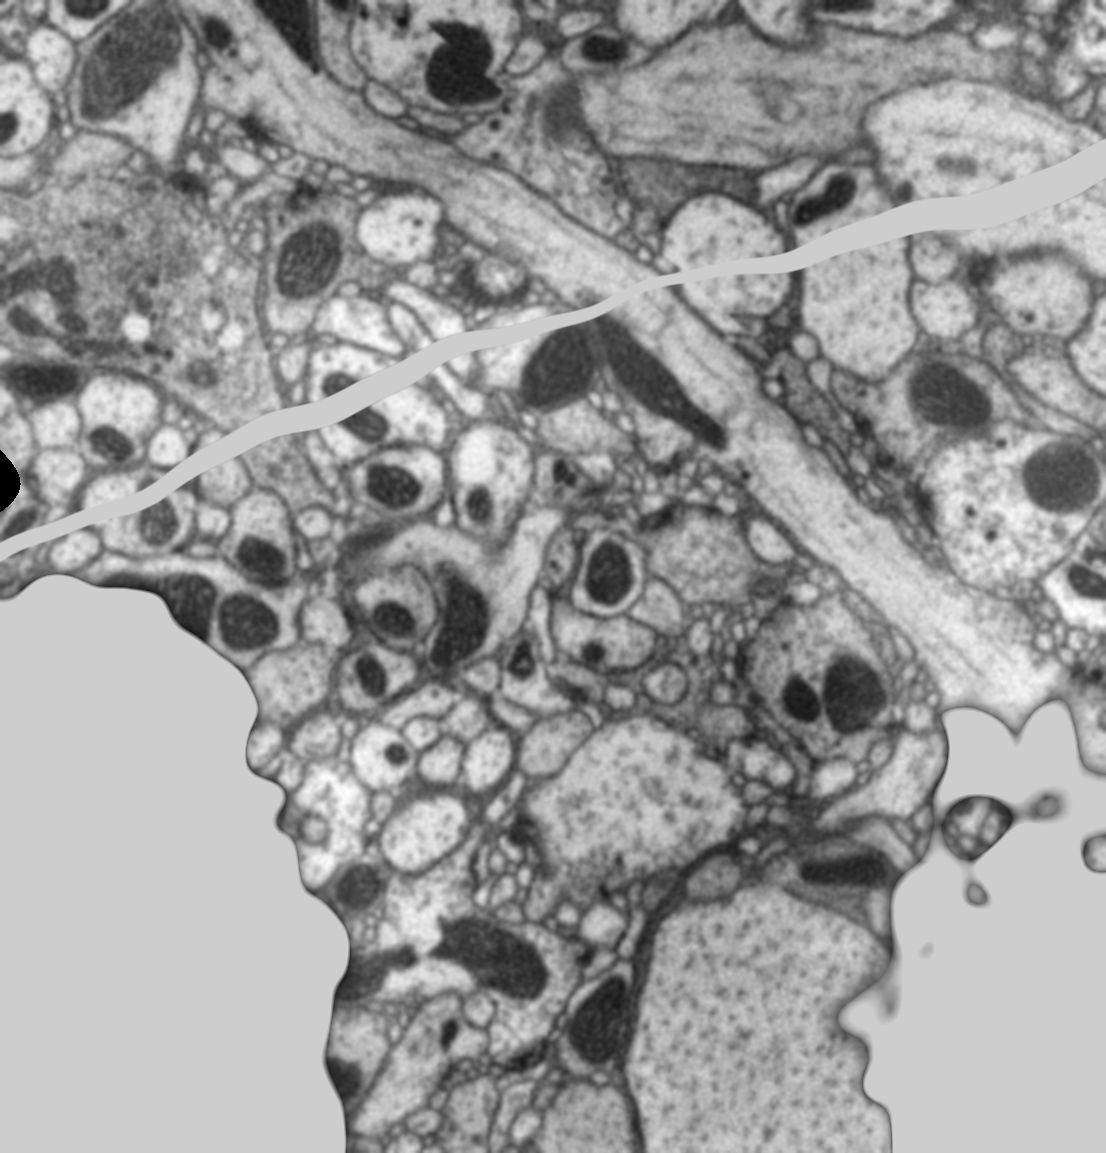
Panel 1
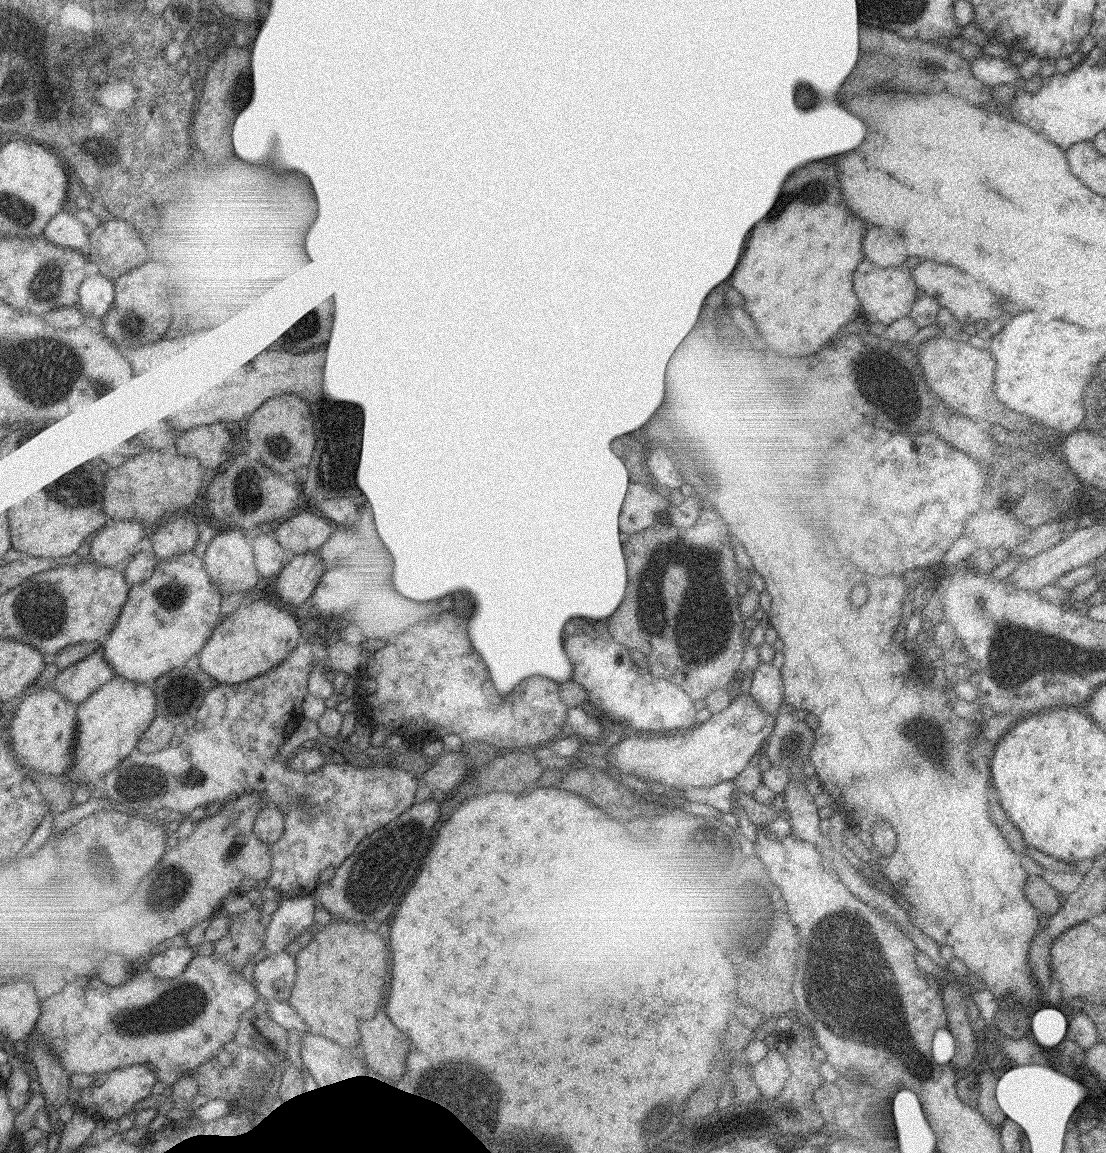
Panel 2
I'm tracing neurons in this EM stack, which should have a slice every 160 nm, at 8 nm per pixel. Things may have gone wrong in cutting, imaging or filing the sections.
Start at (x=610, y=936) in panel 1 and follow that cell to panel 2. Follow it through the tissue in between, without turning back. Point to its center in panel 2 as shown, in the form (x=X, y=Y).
(x=450, y=769)

